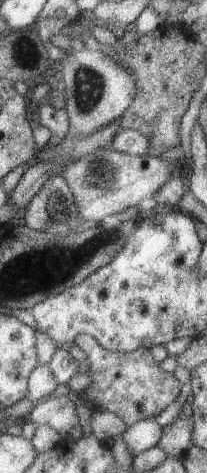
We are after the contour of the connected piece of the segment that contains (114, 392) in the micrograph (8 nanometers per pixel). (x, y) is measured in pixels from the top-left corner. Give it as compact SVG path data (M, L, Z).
M89 334L75 337L74 344L85 353L84 361L89 365L89 386L80 393L84 393L93 411L113 413L126 426L130 426L138 421L154 418L166 405L177 399L182 384L173 374L163 371L159 363L153 361L149 349L137 348L127 353L111 353Z

